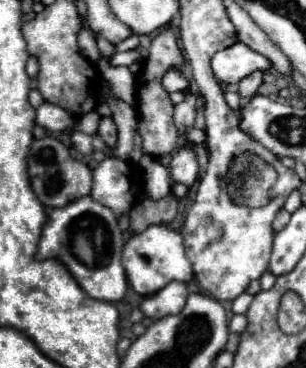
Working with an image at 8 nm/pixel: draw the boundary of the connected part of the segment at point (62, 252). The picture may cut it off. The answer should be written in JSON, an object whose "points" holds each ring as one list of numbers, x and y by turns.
{"points":[[81,197,65,207,47,211,47,223,43,225,35,257,61,261,89,297,101,301,121,301,127,291,127,277,121,265,121,249,123,235,113,211,93,201,93,197]]}

